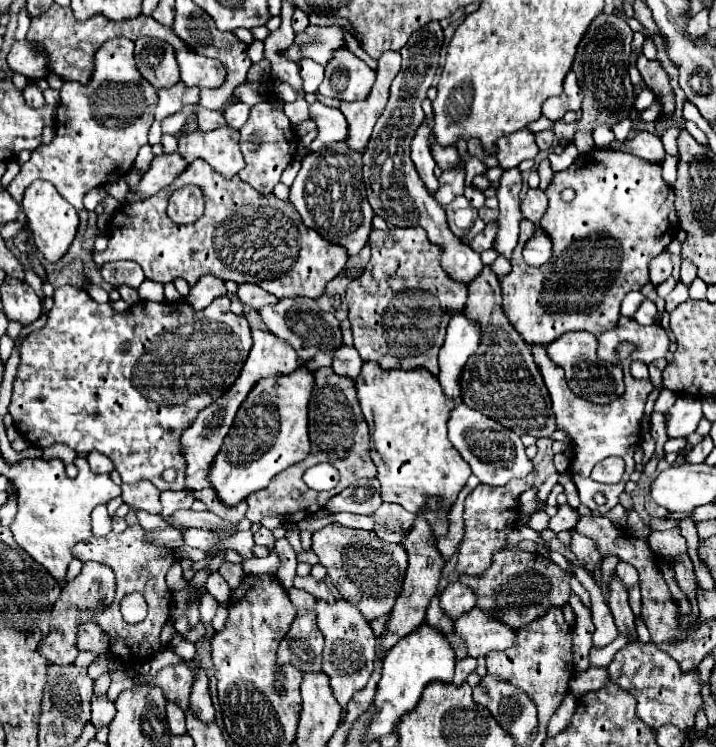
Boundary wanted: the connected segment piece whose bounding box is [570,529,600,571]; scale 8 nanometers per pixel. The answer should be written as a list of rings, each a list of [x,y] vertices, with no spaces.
[[[576,529],[570,531],[572,533],[572,545],[570,545],[570,551],[578,557],[578,561],[582,561],[590,571],[600,563],[600,553],[594,545],[594,541],[590,537],[584,537],[580,535]]]

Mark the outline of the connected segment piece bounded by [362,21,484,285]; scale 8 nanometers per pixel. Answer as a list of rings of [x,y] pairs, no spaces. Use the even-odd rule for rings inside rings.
[[[432,21],[426,25],[426,29],[414,33],[410,37],[408,45],[400,51],[402,55],[402,69],[392,81],[390,87],[390,101],[380,115],[374,133],[368,141],[368,147],[364,149],[362,161],[364,161],[364,185],[366,185],[366,195],[372,205],[372,211],[380,215],[388,225],[392,227],[422,227],[428,233],[430,243],[438,245],[442,249],[440,265],[448,273],[450,279],[470,285],[474,281],[484,265],[480,261],[480,255],[474,253],[462,239],[454,237],[448,229],[446,223],[446,213],[444,209],[434,201],[434,197],[428,193],[426,185],[418,177],[414,163],[410,161],[410,141],[414,137],[414,129],[422,123],[424,111],[422,111],[422,101],[426,97],[428,87],[432,85],[432,79],[438,69],[438,55],[442,47],[442,27],[438,21]]]

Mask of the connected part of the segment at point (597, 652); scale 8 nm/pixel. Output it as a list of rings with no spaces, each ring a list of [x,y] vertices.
[[[619,635],[610,645],[602,647],[602,649],[594,649],[590,651],[590,665],[592,667],[606,667],[612,661],[618,650],[631,642],[628,635]]]

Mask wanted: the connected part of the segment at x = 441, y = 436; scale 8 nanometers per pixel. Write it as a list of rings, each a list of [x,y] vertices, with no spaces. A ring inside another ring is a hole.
[[[368,361],[354,385],[376,447],[374,465],[378,467],[376,477],[380,481],[382,501],[398,503],[414,515],[422,513],[430,523],[434,537],[448,535],[448,509],[454,505],[460,489],[472,475],[466,461],[462,461],[448,441],[446,423],[456,401],[444,395],[438,379],[426,373],[426,369],[382,371]],[[430,497],[442,501],[438,511],[428,507]]]

